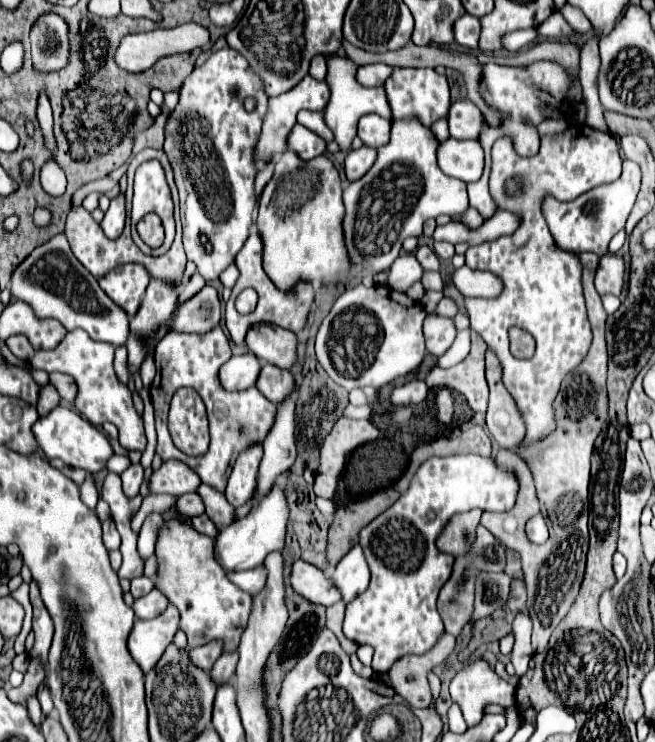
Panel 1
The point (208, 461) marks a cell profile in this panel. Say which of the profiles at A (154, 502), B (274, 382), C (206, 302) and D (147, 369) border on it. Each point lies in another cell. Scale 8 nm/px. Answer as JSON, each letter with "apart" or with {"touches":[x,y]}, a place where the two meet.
{"A":"apart","B":{"touches":[265,397]},"C":{"touches":[194,332]},"D":{"touches":[154,369]}}

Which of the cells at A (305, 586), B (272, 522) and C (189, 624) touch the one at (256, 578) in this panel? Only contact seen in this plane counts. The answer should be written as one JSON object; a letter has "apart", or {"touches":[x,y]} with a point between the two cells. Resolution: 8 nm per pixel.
{"A":"apart","B":{"touches":[244,569]},"C":{"touches":[237,585]}}

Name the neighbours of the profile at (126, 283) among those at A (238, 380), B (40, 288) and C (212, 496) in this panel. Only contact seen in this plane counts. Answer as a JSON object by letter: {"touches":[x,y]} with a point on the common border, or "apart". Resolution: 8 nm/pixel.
{"A":"apart","B":{"touches":[112,298]},"C":"apart"}

